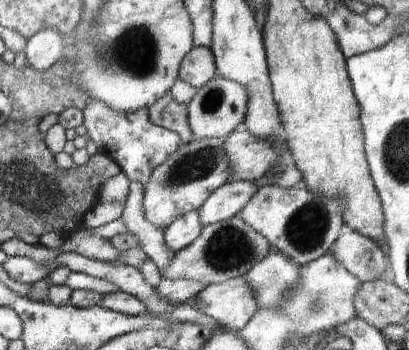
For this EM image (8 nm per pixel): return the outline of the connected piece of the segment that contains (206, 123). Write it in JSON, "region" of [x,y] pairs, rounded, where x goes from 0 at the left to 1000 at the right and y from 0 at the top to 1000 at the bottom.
{"region":[[[528,211],[513,234],[484,254],[457,303],[460,354],[479,397],[545,397],[567,383],[582,366],[582,354],[597,354],[601,314],[606,314],[606,269],[597,257],[597,246],[582,234]]]}

